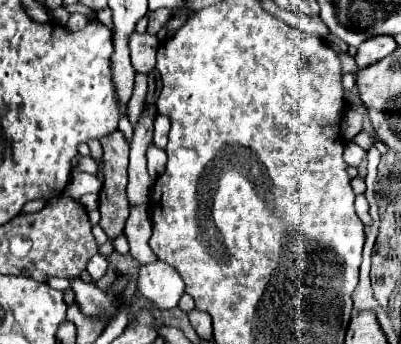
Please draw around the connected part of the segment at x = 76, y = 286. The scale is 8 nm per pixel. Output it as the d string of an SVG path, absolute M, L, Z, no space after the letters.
M69 278L69 282L71 282L71 290L75 292L75 300L79 302L83 314L87 314L87 316L113 316L117 312L115 298L109 298L93 282L87 284L81 278Z

